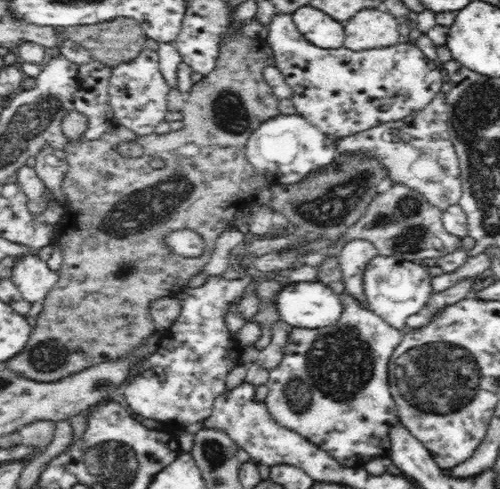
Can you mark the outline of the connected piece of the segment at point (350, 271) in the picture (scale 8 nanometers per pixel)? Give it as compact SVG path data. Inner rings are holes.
M348 240L337 257L345 283L344 293L352 296L361 306L368 308L367 297L363 291L363 272L365 266L378 255L374 244L368 240Z

